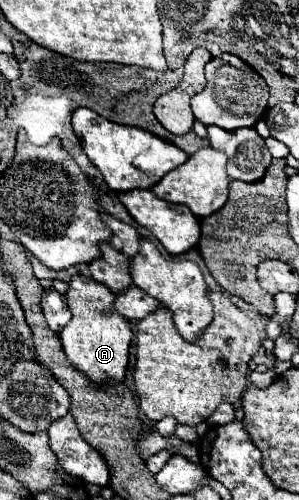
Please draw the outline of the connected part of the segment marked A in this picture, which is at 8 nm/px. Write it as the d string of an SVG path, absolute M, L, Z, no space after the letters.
M72 276L72 280L68 282L66 304L72 312L72 322L68 322L68 326L60 332L62 348L68 360L74 362L74 366L88 378L94 378L94 382L122 382L128 366L132 328L130 322L114 310L114 298L116 294L104 284L98 284L94 278Z

